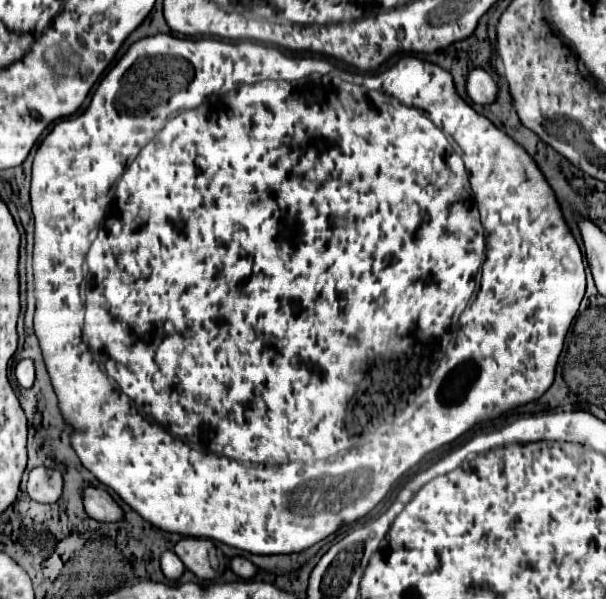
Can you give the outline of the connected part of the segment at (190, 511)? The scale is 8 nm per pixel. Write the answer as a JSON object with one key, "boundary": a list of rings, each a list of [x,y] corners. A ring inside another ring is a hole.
{"boundary":[[[175,32],[147,36],[137,40],[103,76],[89,106],[79,116],[57,122],[35,152],[30,187],[34,220],[33,328],[57,394],[59,412],[63,420],[75,428],[71,448],[77,452],[81,464],[159,530],[211,538],[251,554],[301,552],[333,534],[341,524],[352,524],[373,510],[392,491],[397,480],[419,464],[423,456],[453,442],[477,422],[491,420],[509,408],[541,398],[553,384],[567,330],[585,294],[585,266],[583,254],[563,220],[553,190],[533,158],[505,132],[497,130],[491,120],[479,116],[457,94],[451,74],[431,62],[403,56],[393,66],[377,74],[373,72],[371,78],[375,86],[379,84],[375,90],[349,82],[345,92],[343,80],[339,80],[341,72],[333,70],[335,66],[328,59],[289,56],[278,47],[248,40],[189,37]],[[141,58],[161,58],[161,62],[177,58],[177,62],[185,62],[189,74],[193,74],[165,106],[157,106],[157,118],[137,118],[137,114],[133,114],[133,62],[141,62]],[[277,70],[299,70],[299,74],[297,78],[279,78],[277,82],[257,80],[277,78]],[[421,110],[427,112],[433,122],[429,122]],[[437,126],[453,138],[453,146]],[[83,260],[87,260],[91,276],[85,288],[85,302],[81,302],[79,296]],[[481,264],[483,278],[469,310],[467,304],[473,296]],[[455,322],[461,326],[453,342],[455,346],[447,350],[445,358],[431,374],[431,364],[437,360],[439,348],[443,346],[445,350],[449,326]],[[359,434],[365,434],[367,440],[357,442]]]}

